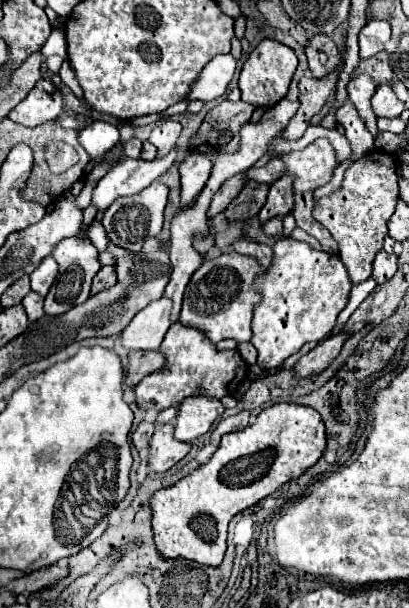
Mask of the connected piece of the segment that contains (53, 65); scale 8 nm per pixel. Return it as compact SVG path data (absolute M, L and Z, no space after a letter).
M58 55L47 57L47 59L45 59L47 71L43 73L43 79L49 79L51 75L57 75L57 73L59 73L59 69L61 69L62 63L63 59Z

